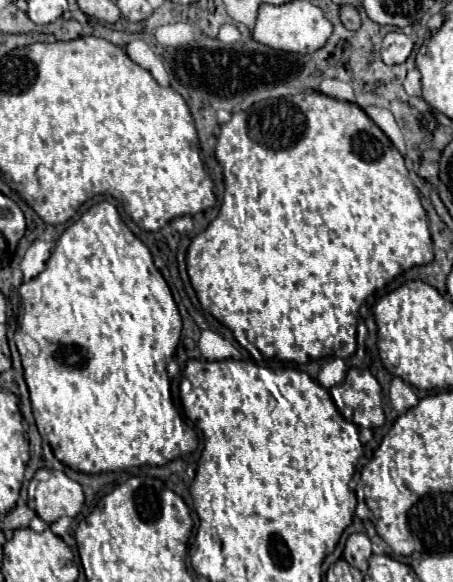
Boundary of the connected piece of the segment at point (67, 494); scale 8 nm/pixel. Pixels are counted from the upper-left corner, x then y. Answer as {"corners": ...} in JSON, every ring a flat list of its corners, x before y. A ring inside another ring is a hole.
{"corners":[[41,468,27,487,27,506,52,524,62,516,74,518,84,506,84,492,64,472]]}

